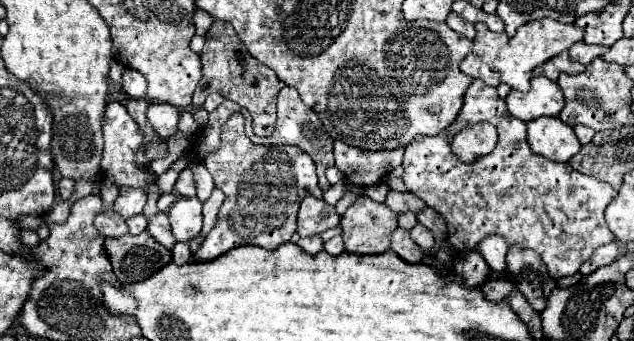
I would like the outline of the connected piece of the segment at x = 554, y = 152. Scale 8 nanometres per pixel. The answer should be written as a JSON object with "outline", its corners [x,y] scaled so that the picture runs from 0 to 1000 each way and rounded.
{"outline":[[[850,343],[834,355],[831,413],[847,455],[869,472],[897,472],[916,437],[907,384],[882,343]]]}

